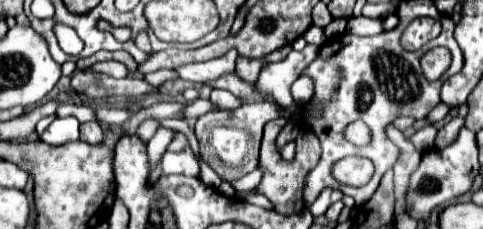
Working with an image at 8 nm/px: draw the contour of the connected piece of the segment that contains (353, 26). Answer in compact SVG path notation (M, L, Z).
M353 16L346 26L345 33L355 34L358 36L369 36L379 34L383 30L383 20L377 18L365 18L365 16Z

